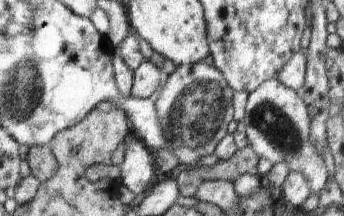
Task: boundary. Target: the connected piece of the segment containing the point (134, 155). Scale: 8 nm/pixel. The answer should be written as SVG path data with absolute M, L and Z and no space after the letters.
M132 132L125 139L124 161L120 165L119 183L125 185L134 195L147 193L159 175L154 166L152 150Z

